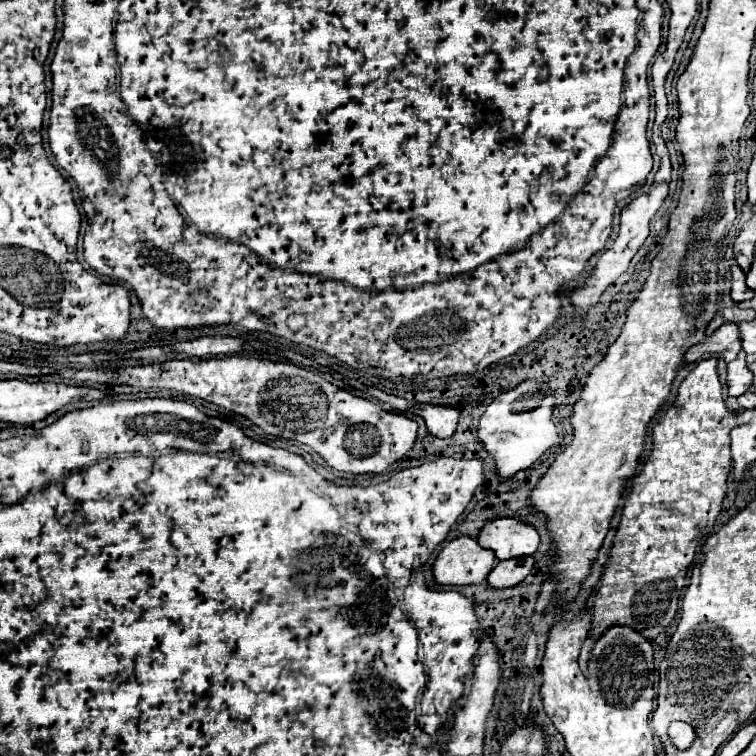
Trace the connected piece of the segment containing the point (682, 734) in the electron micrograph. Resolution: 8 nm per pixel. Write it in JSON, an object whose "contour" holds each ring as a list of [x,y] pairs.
{"contour":[[[672,722],[668,734],[672,738],[672,744],[676,744],[676,748],[680,748],[680,750],[686,750],[688,746],[692,746],[690,742],[694,742],[694,738],[696,738],[692,726],[688,726],[686,722]]]}

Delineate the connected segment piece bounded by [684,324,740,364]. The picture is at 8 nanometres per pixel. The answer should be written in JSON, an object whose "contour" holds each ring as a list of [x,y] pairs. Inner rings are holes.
{"contour":[[[724,324],[720,326],[712,336],[708,336],[704,342],[692,346],[684,354],[684,364],[692,364],[706,354],[720,354],[724,362],[732,362],[736,354],[740,352],[740,340],[736,334],[736,324]]]}

